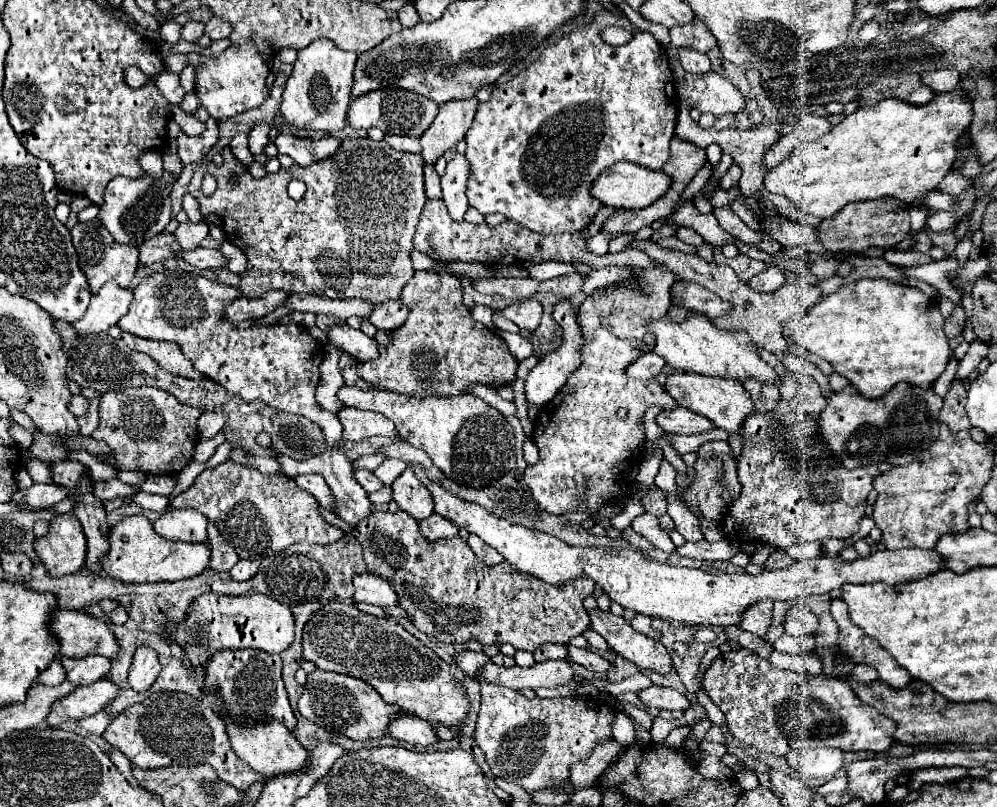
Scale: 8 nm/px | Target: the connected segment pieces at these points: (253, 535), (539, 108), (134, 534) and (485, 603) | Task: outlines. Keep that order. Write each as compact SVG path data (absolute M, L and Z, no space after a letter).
M232 460L198 474L186 492L170 500L170 506L200 510L238 556L246 560L262 560L270 552L284 550L298 542L334 544L344 536L340 528L322 518L316 498L302 490L292 478L286 474L264 476L256 468L246 468Z
M602 10L592 24L576 28L552 48L546 48L532 66L504 86L494 88L490 100L478 106L474 124L466 134L466 160L470 164L466 196L468 204L480 214L500 212L508 220L540 234L578 232L584 230L602 208L602 202L590 196L590 184L602 170L620 160L650 170L660 170L666 164L678 118L668 56L648 32L632 32L630 42L610 46L600 36L608 26L632 30L628 18L618 18Z
M126 516L110 530L110 552L102 558L106 576L122 582L178 582L210 568L212 548L208 542L188 544L172 542L154 532L152 522L144 516Z
M398 510L398 512L372 512L366 516L366 520L360 520L354 530L354 538L362 544L364 550L364 562L370 574L382 576L390 582L392 590L398 594L400 606L410 612L412 624L426 632L428 636L434 636L440 642L446 644L464 644L466 640L478 640L484 646L490 644L512 644L518 650L534 652L546 642L554 644L568 644L570 638L582 634L590 626L588 612L584 610L582 602L588 598L594 590L594 582L586 578L578 578L560 586L550 586L536 576L530 576L526 572L516 570L510 562L500 562L496 566L486 566L482 560L476 558L476 554L470 550L464 538L454 536L446 540L426 540L422 532L418 530L416 520Z

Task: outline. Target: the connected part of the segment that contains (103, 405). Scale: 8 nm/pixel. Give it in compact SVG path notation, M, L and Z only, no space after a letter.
M140 386L140 388L128 388L124 392L106 392L100 400L100 426L94 432L96 440L104 440L116 454L116 464L120 470L138 470L138 472L150 472L150 474L178 474L188 462L192 462L192 450L198 442L198 418L202 410L186 406L178 402L172 394Z

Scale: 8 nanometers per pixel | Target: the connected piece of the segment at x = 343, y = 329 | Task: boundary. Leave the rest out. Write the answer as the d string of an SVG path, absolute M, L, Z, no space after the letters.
M336 324L328 330L328 344L340 348L342 352L352 354L358 362L368 362L378 358L378 344L374 338L368 338L360 330L354 330L346 324Z

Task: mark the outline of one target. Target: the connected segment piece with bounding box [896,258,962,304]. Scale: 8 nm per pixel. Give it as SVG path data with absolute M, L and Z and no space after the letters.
M948 258L948 260L942 260L942 262L930 262L930 264L922 264L922 266L916 266L916 268L904 268L904 266L896 266L900 272L912 276L912 278L918 278L918 280L924 280L936 288L942 290L942 294L946 298L950 298L954 304L962 304L962 294L954 290L954 286L950 284L950 280L946 280L946 272L950 268L958 268L958 260L956 258Z

